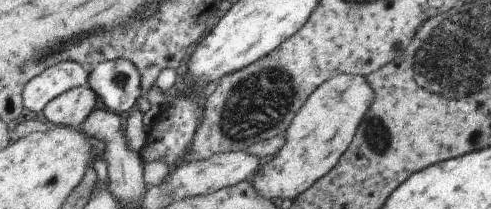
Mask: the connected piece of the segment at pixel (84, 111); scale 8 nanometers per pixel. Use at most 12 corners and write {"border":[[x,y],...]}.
{"border":[[89,84],[51,101],[44,116],[79,128],[97,108]]}

